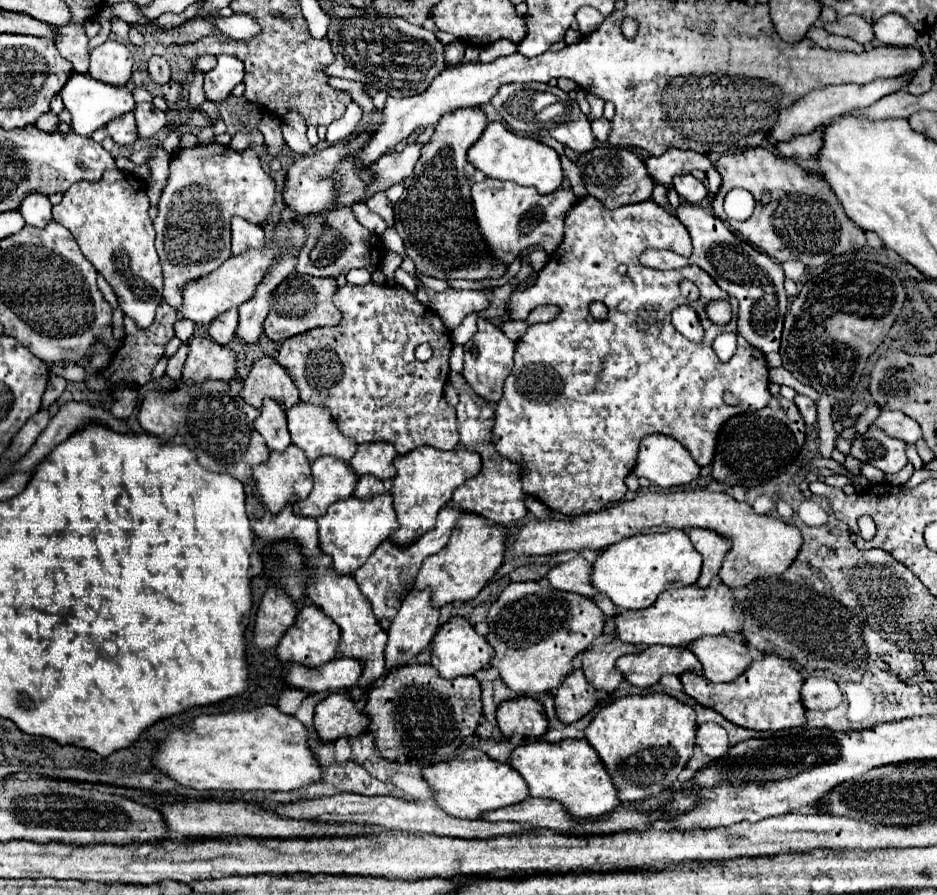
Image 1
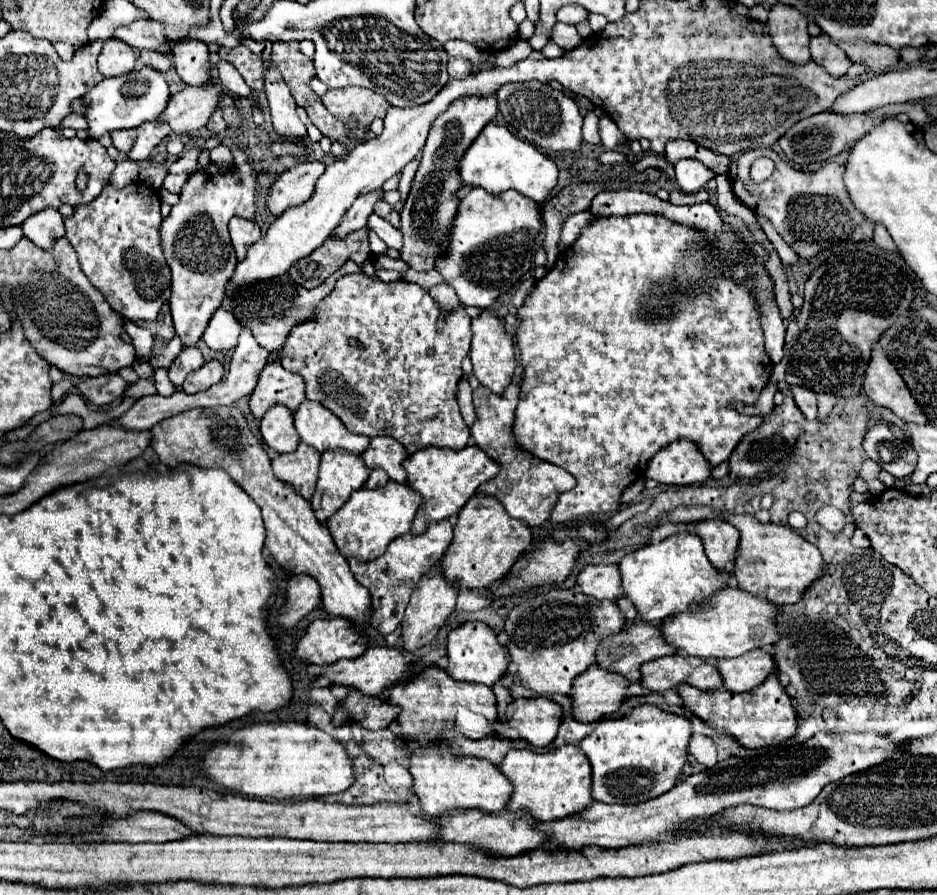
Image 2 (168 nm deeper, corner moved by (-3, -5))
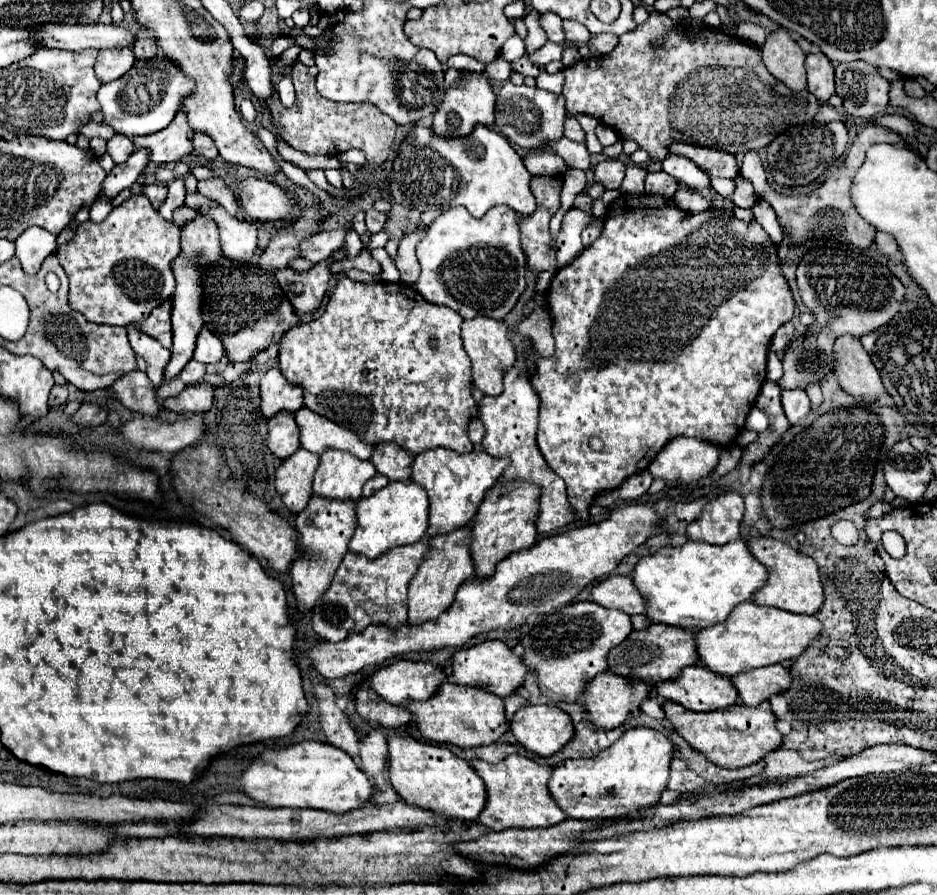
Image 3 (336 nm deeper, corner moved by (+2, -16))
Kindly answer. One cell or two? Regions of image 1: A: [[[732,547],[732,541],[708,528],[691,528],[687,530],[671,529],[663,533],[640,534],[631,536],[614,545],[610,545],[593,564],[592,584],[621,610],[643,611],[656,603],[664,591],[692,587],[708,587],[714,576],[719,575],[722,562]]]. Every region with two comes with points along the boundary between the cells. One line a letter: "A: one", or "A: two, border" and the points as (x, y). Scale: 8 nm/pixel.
A: two, border (686, 530), (691, 544), (700, 554), (702, 560), (699, 576), (695, 584)

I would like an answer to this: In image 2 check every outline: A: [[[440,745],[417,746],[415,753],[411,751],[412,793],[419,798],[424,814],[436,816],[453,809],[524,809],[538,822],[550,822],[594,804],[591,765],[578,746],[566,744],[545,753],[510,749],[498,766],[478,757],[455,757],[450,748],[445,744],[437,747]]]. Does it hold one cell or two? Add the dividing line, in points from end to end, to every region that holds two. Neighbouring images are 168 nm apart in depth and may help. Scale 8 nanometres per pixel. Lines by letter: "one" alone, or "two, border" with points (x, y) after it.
A: two, border (498, 766), (500, 772), (513, 787), (506, 805), (507, 808)

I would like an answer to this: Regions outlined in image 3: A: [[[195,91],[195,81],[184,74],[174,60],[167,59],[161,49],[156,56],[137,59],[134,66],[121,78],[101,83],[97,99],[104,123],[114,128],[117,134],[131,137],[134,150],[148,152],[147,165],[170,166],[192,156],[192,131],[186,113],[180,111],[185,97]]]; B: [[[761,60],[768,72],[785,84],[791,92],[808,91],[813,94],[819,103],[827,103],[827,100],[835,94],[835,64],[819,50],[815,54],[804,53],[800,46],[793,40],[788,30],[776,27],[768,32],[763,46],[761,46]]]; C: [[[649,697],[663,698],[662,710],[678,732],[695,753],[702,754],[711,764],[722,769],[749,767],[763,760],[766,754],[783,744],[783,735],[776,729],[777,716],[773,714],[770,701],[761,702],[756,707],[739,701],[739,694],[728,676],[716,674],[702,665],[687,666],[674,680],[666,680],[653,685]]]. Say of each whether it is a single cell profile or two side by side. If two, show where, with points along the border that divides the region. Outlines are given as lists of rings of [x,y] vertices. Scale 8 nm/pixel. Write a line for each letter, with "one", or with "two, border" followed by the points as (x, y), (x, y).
A: two, border (179, 110), (170, 123), (159, 131), (153, 131), (132, 138)
B: two, border (807, 53), (804, 59), (807, 90)
C: two, border (665, 701), (675, 701), (693, 711), (723, 709), (739, 702)

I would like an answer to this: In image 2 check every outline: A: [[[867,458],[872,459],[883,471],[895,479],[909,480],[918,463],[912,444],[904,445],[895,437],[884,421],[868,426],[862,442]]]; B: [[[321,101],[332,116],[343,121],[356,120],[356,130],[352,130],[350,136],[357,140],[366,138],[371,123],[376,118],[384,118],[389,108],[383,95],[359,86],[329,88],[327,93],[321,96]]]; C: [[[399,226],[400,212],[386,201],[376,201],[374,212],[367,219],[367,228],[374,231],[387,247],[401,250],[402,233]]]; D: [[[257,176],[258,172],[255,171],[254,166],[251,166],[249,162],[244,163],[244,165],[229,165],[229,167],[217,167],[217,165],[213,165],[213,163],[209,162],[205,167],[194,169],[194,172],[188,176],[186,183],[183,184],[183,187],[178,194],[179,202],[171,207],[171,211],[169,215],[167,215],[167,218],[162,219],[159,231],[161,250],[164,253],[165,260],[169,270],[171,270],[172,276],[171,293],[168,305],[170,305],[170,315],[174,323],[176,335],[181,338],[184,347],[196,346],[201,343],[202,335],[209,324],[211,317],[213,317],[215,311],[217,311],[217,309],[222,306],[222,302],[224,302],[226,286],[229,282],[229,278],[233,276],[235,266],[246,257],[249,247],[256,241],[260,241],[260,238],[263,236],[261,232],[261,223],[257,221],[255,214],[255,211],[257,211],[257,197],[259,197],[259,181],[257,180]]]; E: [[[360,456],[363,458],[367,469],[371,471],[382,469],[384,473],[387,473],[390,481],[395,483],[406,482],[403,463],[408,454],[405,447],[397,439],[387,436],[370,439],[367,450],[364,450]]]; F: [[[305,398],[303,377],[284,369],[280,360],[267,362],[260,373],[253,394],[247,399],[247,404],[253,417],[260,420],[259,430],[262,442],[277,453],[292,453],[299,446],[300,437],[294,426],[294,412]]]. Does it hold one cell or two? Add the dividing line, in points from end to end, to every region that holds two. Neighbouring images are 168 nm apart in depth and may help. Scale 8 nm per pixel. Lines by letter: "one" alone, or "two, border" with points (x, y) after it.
A: one
B: one
C: two, border (374, 212), (386, 220), (398, 228)
D: two, border (256, 220), (235, 216), (227, 223), (230, 243), (238, 261)
E: one
F: two, border (293, 412), (283, 404), (274, 404), (260, 420)

